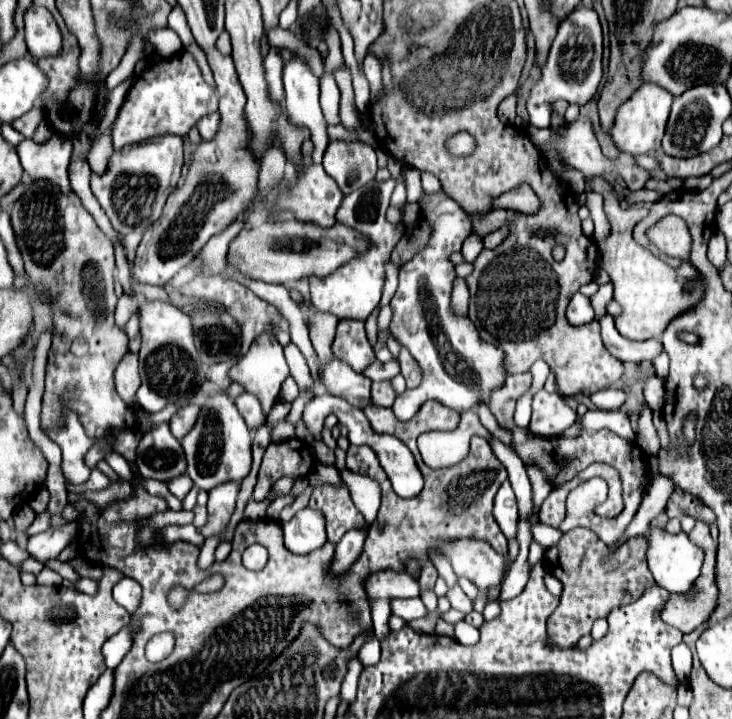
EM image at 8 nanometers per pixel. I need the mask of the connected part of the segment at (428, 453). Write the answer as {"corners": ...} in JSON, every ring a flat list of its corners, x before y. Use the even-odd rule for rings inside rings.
{"corners":[[463,412,461,422,453,432,431,431,421,434,417,445,423,462,431,468,445,468,463,460,469,452,471,436,479,434,485,440,493,440,491,432,479,422,475,412]]}

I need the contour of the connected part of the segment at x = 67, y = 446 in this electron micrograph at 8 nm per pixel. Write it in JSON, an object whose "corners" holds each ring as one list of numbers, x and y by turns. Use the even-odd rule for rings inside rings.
{"corners":[[67,412,65,420,67,420,65,428,61,428,57,432,49,432,49,438,63,452,61,470,63,470,63,476,65,476,65,484,79,486,79,484,85,484,87,478,89,478,91,470,85,466,83,456,95,444,95,440,87,438,81,422,77,420,77,416,73,412]]}

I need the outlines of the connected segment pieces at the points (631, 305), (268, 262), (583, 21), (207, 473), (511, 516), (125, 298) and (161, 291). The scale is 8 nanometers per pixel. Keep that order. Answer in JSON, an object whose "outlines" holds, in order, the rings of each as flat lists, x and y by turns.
{"outlines":[[[603,178,591,180,591,190,603,196,603,210,611,224,611,232,605,240,599,242,601,252,601,268,611,276,615,286,615,300,621,304,623,312,615,318,615,326,621,336,629,340,649,340,661,338,667,324,679,316,679,312,687,312,687,308,695,308,699,300,705,296,705,280,697,274,683,272,683,266,671,268,657,256,653,256,647,248,639,246,631,232,639,220,647,216,647,208,621,210,619,200,615,196,613,186]],[[269,220,257,228,241,230,229,244,227,262,251,280,289,284,301,280,301,276,327,276,365,248,367,240,343,224,319,228,315,224,303,224,297,220]],[[577,8,567,18,559,20,557,36,553,40,549,58,545,68,541,70,541,78,535,82,529,100,527,110,531,116,531,124,537,128,549,128,549,106,555,100,567,100,569,104,587,104,603,78,603,32,599,16,593,8]],[[223,392,207,398,193,430,181,440,187,454,187,474,203,490,211,490,223,482,241,484,251,470,251,430,237,412,233,400]],[[509,482,501,484,497,496,495,496,495,508,493,508,495,520,501,526,503,534,507,538,515,538,517,536,517,500,515,500,515,492,511,488]],[[121,294,119,302,117,302,117,310,115,310,115,322,123,328,123,324,135,314,135,310,139,308,137,296,131,294]],[[131,279,131,287,136,293,143,294,147,300,161,300,167,301,168,294,164,287,157,286,145,286,144,284,139,284]]]}

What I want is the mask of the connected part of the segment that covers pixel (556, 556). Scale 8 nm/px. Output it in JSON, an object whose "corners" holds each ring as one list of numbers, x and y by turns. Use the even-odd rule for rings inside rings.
{"corners":[[573,528,557,546,549,548,545,552,545,566,563,582,561,604,549,618,549,640,557,646,561,644,563,648,577,644,581,636,591,632,593,620,609,616,615,606,637,600,645,588,653,586,655,580,647,568,645,550,647,542,643,536,637,536,623,544,609,560,605,560,603,556,607,556,609,548,589,528]]}

